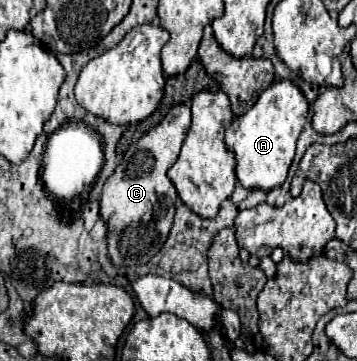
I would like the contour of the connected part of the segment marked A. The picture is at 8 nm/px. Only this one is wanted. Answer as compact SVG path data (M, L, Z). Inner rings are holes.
M288 79L274 81L264 89L250 111L236 117L226 129L226 147L236 155L236 177L246 189L274 189L286 181L294 159L298 135L306 123L308 101L302 89Z

